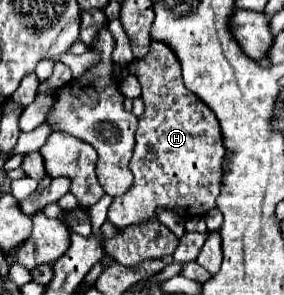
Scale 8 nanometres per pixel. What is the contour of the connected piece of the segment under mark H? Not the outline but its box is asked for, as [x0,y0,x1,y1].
[108,40,224,228]

